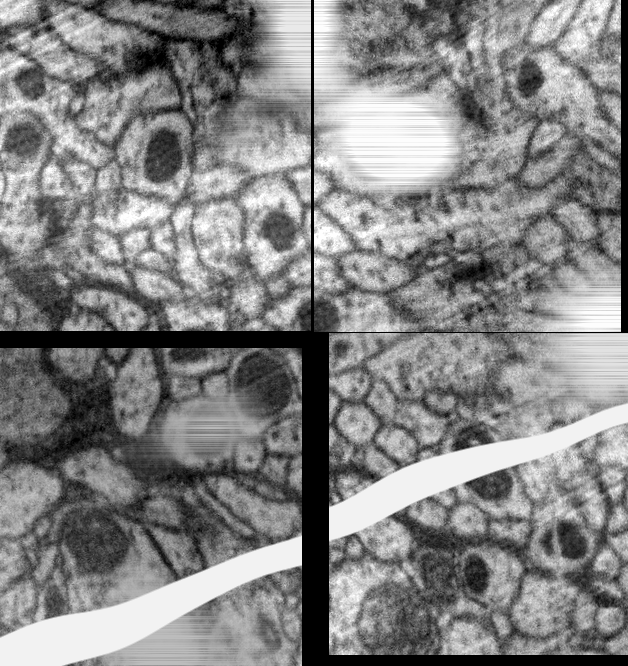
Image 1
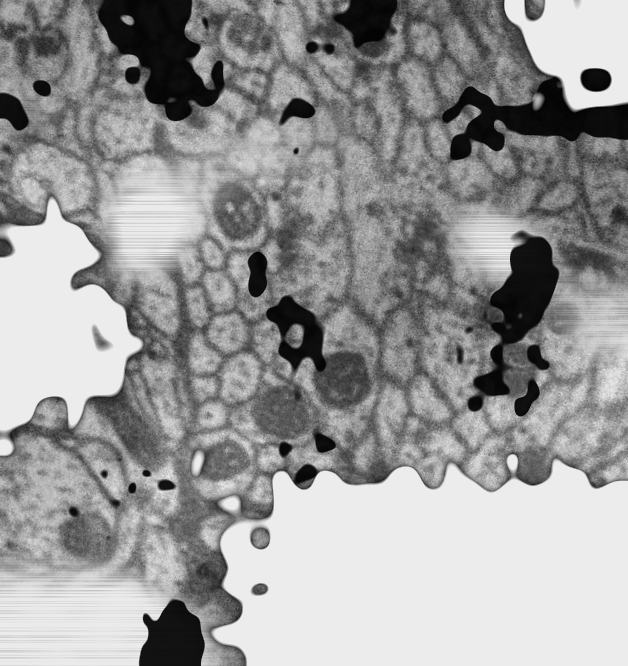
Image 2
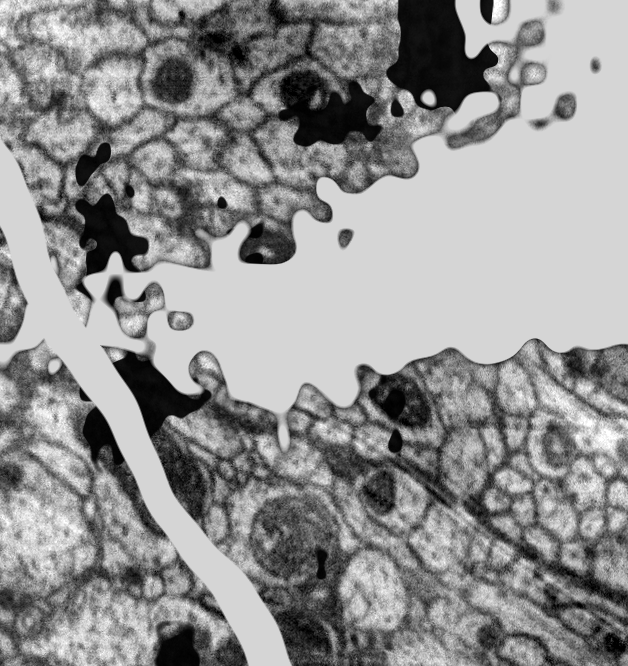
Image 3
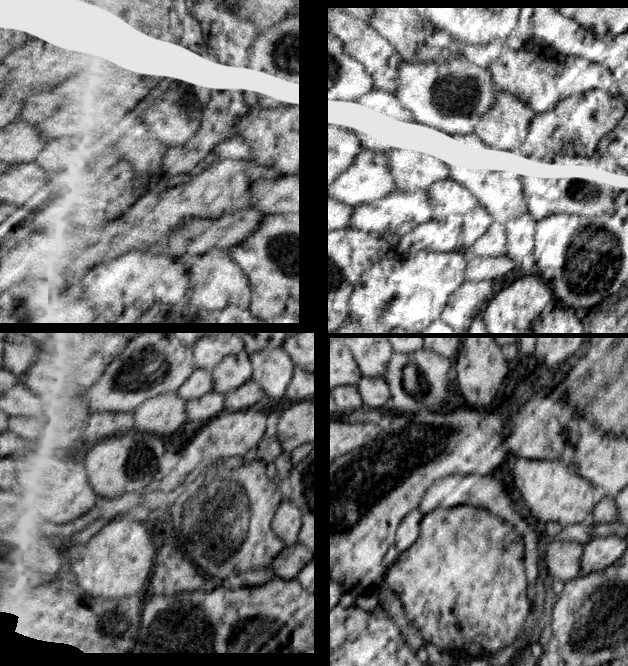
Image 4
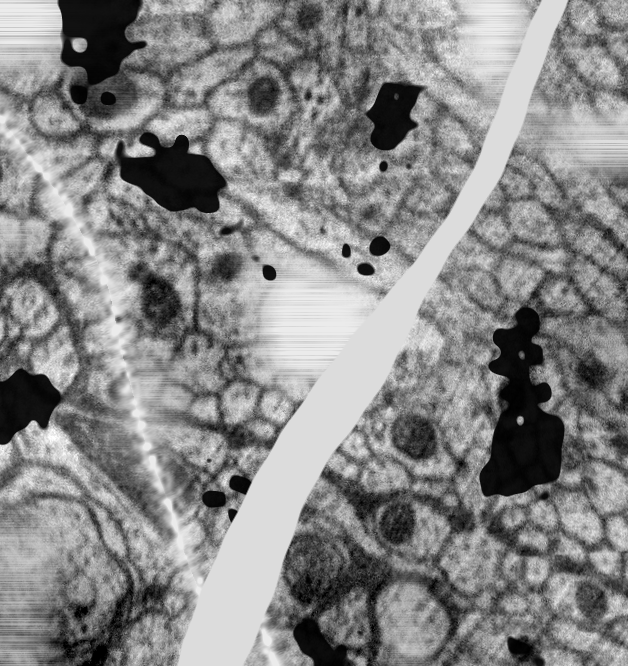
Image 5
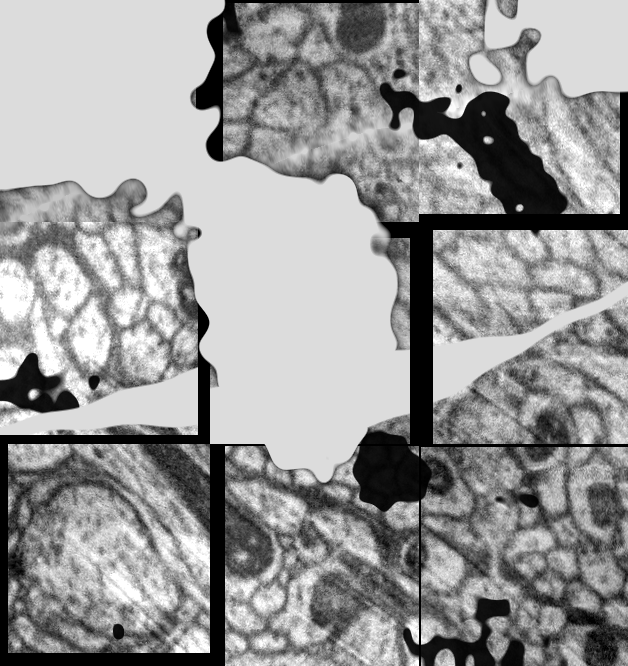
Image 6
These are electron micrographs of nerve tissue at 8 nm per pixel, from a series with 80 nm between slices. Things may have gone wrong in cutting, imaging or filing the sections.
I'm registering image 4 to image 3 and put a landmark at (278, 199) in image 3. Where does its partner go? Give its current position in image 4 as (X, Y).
(283, 192)

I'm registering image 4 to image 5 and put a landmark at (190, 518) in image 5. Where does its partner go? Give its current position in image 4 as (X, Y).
(292, 502)

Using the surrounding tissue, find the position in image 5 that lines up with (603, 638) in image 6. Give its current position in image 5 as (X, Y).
(592, 586)

